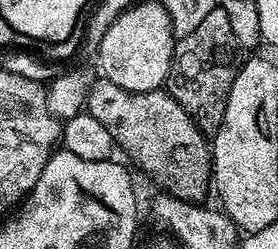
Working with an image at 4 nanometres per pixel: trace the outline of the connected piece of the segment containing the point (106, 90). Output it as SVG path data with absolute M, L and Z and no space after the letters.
M100 77L89 86L88 102L86 104L87 114L92 114L91 122L104 127L109 135L107 138L113 144L117 143L154 182L160 186L159 190L165 195L173 195L187 203L203 204L204 199L210 195L210 184L212 183L212 148L209 136L200 131L198 125L186 113L164 89L158 91L127 91L110 80Z

